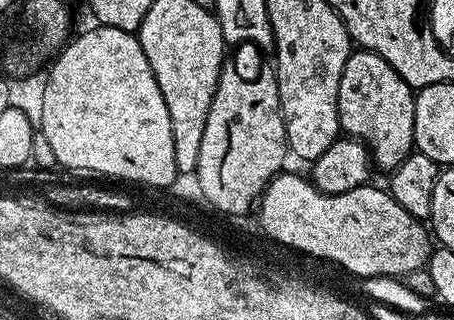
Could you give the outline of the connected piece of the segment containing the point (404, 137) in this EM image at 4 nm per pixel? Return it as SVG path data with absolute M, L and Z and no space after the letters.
M353 51L342 70L342 82L338 82L340 130L353 140L363 140L379 167L381 164L385 170L397 168L412 155L415 105L414 89L398 75L390 62L373 52Z

